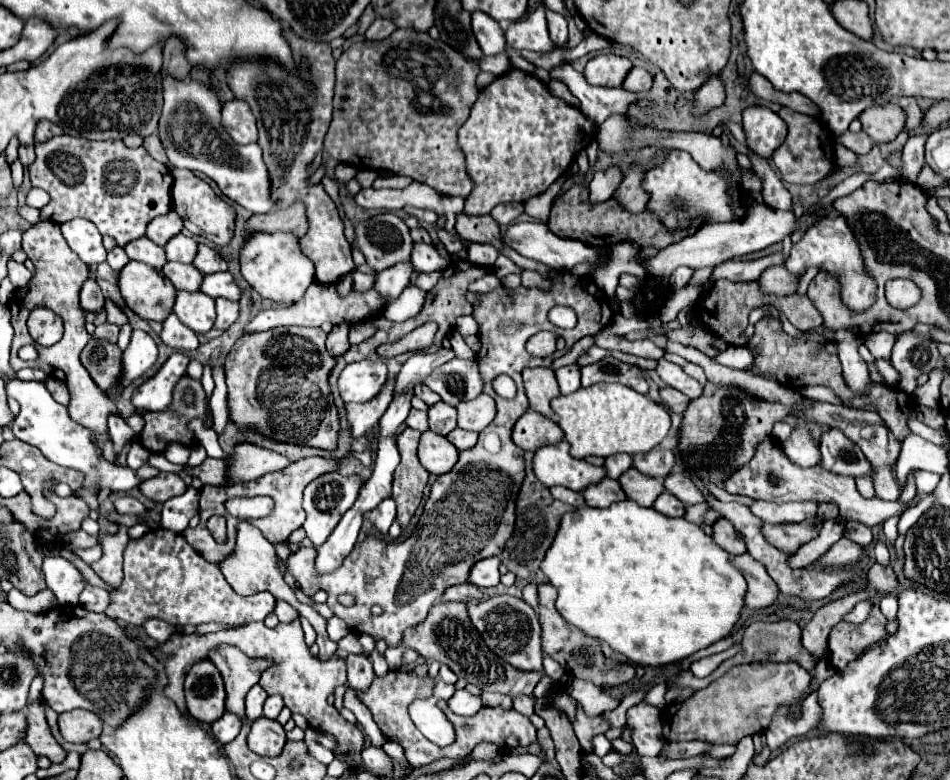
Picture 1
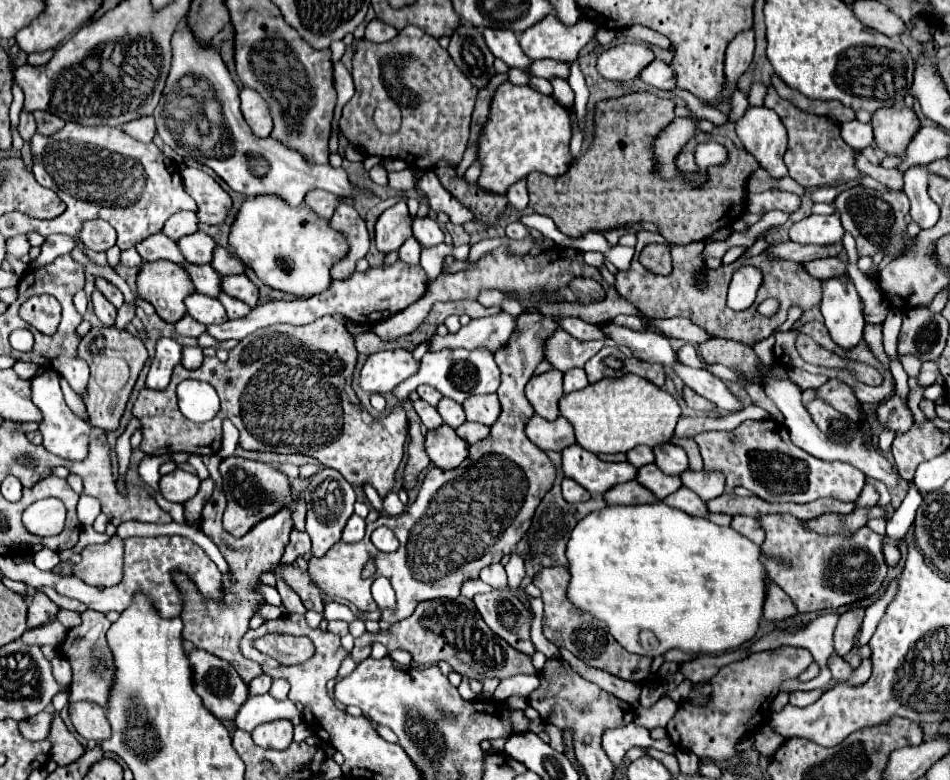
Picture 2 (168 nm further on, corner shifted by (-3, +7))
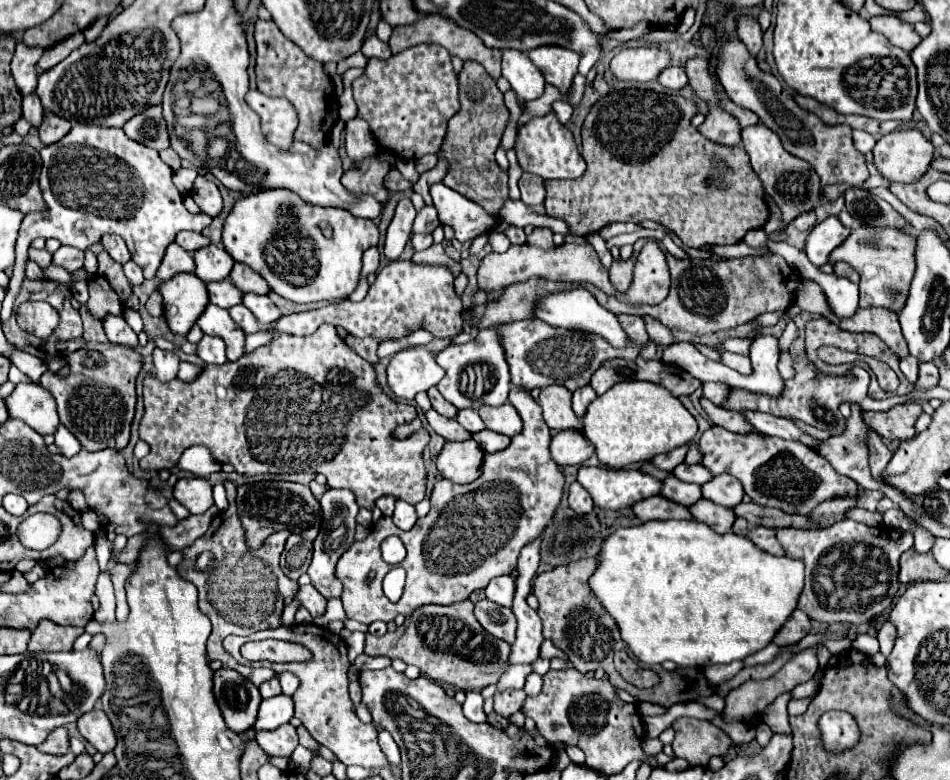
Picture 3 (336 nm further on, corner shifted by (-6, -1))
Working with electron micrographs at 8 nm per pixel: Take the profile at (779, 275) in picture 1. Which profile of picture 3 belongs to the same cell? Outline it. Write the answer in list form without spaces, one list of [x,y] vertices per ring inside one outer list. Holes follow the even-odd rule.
[[[836,263],[834,265],[834,275],[838,275],[838,277],[848,277],[848,279],[852,279],[854,283],[858,283],[858,273],[848,265],[848,263]]]

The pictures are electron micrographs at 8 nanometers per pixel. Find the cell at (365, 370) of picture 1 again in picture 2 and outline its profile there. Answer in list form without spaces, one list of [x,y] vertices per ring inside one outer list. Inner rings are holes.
[[[407,349],[373,353],[361,369],[361,387],[369,393],[389,393],[419,371],[419,361]]]

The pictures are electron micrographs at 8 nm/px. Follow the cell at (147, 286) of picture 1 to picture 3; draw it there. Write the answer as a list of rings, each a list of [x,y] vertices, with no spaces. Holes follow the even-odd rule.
[[[180,273],[158,287],[164,305],[164,319],[172,333],[186,335],[208,305],[206,283],[194,273]]]

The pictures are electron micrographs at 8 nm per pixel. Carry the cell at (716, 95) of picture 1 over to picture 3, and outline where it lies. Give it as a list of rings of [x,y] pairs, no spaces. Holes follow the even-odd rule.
[[[740,17],[738,19],[738,37],[742,43],[746,43],[750,55],[758,55],[758,51],[762,49],[762,29],[756,19]]]

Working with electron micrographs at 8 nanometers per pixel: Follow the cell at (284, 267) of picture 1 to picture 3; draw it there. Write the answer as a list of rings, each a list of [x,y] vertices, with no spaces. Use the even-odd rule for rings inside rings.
[[[270,189],[236,201],[224,223],[222,243],[234,261],[250,265],[256,273],[260,273],[266,279],[266,283],[274,293],[278,293],[288,301],[294,303],[342,301],[354,291],[358,283],[362,253],[378,243],[378,227],[370,219],[356,219],[348,215],[348,211],[344,209],[306,205],[292,191]]]

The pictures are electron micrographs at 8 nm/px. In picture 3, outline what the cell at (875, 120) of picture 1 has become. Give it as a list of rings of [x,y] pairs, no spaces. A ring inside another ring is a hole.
[[[896,129],[878,139],[874,165],[888,181],[912,183],[926,173],[934,147],[918,129]]]

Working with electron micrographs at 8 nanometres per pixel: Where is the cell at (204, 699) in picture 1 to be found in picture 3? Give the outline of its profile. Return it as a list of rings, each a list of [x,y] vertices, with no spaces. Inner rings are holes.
[[[218,669],[214,671],[212,691],[224,721],[232,731],[242,733],[254,725],[262,697],[250,679],[232,669]]]

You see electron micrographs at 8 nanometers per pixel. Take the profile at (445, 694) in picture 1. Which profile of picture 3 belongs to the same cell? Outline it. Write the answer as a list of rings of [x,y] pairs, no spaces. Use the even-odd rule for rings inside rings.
[[[468,691],[462,709],[464,709],[464,715],[466,715],[468,719],[472,719],[474,723],[486,721],[486,713],[484,713],[484,709],[482,709],[482,695],[480,695],[480,693]]]

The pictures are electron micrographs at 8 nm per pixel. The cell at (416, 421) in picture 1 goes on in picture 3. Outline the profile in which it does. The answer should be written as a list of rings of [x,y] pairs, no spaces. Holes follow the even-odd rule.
[[[430,409],[430,411],[426,413],[426,419],[428,419],[430,427],[432,427],[438,435],[442,435],[444,439],[448,439],[448,441],[464,441],[464,439],[470,437],[470,433],[464,431],[464,429],[456,423],[456,419],[442,417],[442,415],[436,413],[434,409]]]

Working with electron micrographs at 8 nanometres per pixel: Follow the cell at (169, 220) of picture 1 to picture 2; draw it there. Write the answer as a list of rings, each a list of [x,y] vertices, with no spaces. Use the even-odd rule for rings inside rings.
[[[181,211],[181,213],[177,213],[177,215],[173,215],[173,217],[167,219],[167,223],[165,223],[165,227],[163,227],[163,233],[165,233],[167,237],[179,241],[181,237],[195,233],[195,231],[199,229],[197,223],[199,223],[199,221],[197,221],[197,215],[195,215],[195,213],[191,213],[191,211]]]

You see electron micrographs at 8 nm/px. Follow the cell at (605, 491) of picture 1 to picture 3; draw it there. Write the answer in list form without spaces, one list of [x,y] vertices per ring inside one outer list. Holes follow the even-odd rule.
[[[660,495],[648,497],[636,505],[632,505],[634,515],[640,521],[652,521],[652,519],[692,519],[690,511],[684,505],[678,505],[674,501],[668,501]]]

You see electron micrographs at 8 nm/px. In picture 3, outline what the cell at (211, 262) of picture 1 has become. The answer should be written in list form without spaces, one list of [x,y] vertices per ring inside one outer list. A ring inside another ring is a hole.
[[[234,263],[230,281],[232,281],[242,293],[260,293],[260,295],[266,295],[266,293],[270,291],[268,283],[266,283],[256,271],[252,271],[252,269],[250,269],[248,265],[244,265],[244,263]]]

